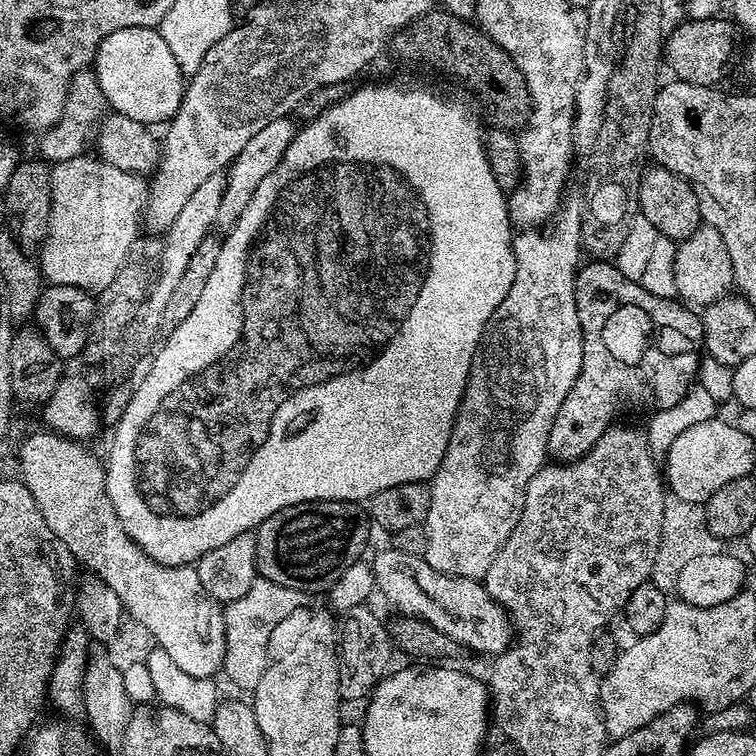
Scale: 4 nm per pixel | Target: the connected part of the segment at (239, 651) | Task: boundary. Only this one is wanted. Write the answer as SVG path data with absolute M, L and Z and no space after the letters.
M257 579L242 598L230 601L222 612L224 632L223 675L228 675L240 688L254 690L269 666L268 643L270 634L282 618L301 611L309 593L300 588L282 586L278 582Z

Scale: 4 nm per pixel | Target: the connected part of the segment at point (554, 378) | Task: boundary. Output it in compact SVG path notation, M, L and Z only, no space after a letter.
M557 219L539 230L517 231L512 237L512 249L516 254L514 282L506 294L506 298L502 300L502 306L498 306L498 310L494 310L494 314L488 320L488 326L484 330L480 346L476 350L476 357L472 359L468 385L464 391L460 408L456 412L456 425L452 427L452 438L448 443L448 450L436 471L436 475L430 481L432 497L430 498L428 519L431 521L433 541L429 553L430 562L436 565L436 568L443 568L445 571L463 572L463 575L469 580L480 580L480 577L484 578L490 572L492 560L495 559L504 543L510 538L514 526L518 526L518 518L522 514L524 506L524 495L528 492L530 482L534 478L534 474L538 474L549 459L547 440L550 438L551 427L554 426L555 418L557 418L558 412L562 410L563 403L566 401L567 395L572 392L574 382L582 370L584 332L580 328L580 319L576 309L576 273L578 265L581 263L580 252L582 253L580 225L576 222L571 224L568 220L559 220Z

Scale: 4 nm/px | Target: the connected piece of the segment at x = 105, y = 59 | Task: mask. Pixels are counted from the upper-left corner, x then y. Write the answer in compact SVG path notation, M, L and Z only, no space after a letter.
M156 28L114 30L114 34L100 42L94 75L113 113L149 126L171 121L180 109L186 87L186 73L178 66L174 54L170 54L170 46L166 46Z

